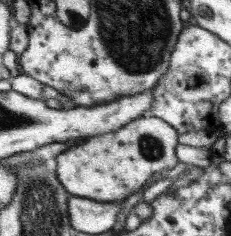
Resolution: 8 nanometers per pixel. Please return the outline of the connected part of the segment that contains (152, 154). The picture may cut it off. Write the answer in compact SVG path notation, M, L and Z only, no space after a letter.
M152 115L136 118L123 129L88 137L66 149L56 157L56 171L72 196L99 202L123 201L140 191L154 173L174 174L181 168L176 157L180 134L167 120Z

